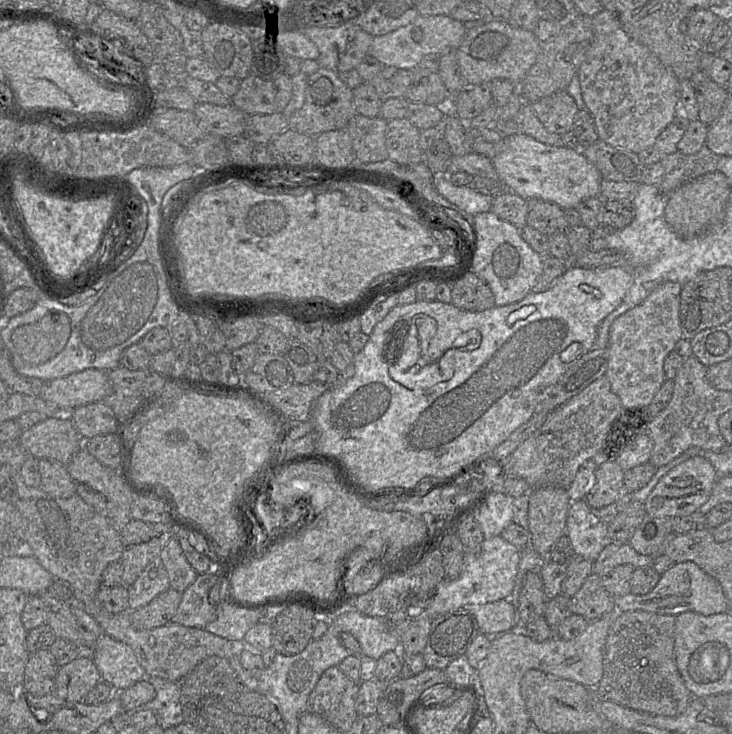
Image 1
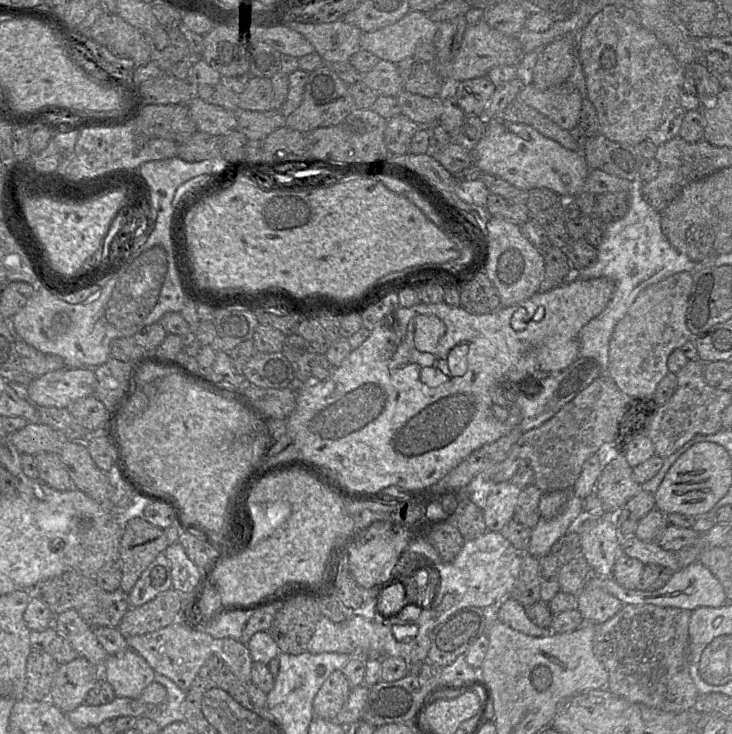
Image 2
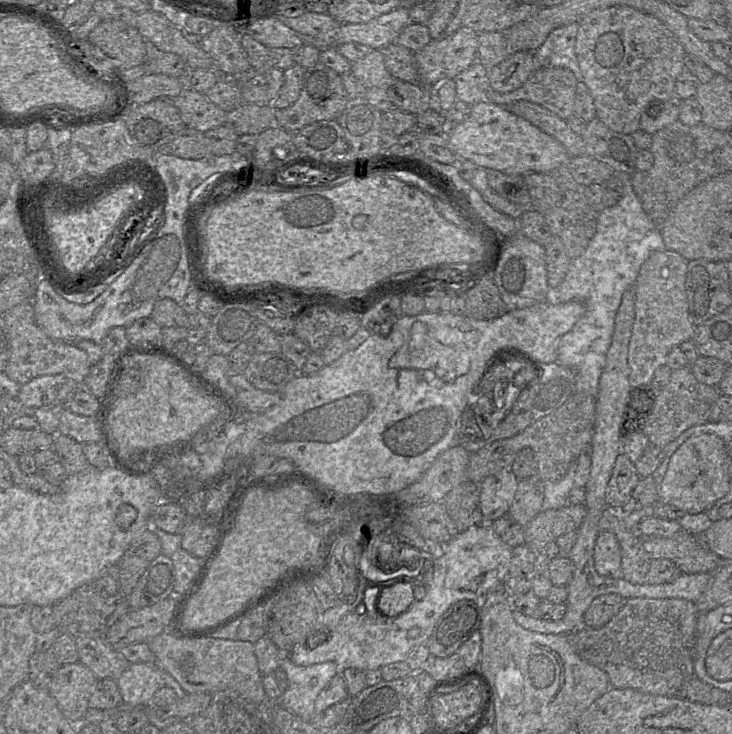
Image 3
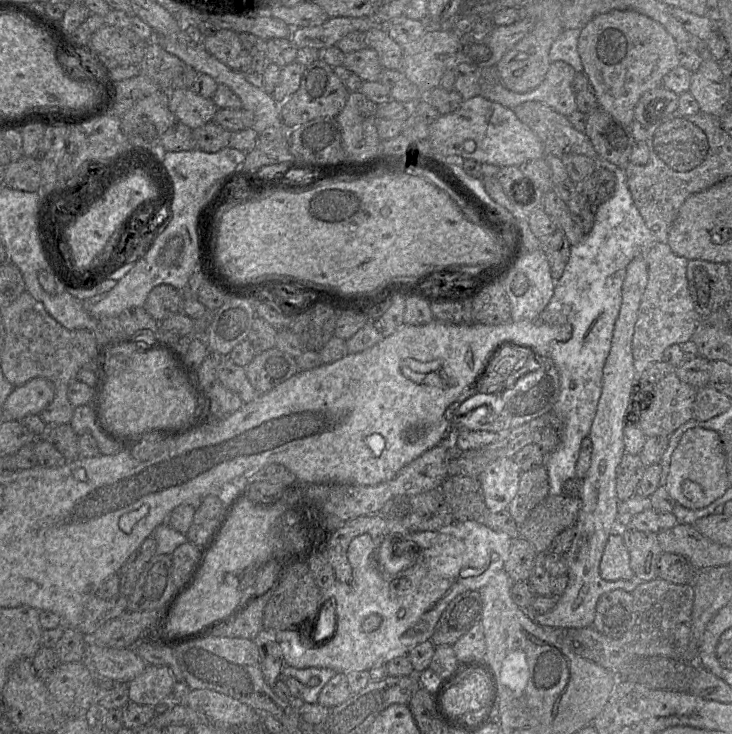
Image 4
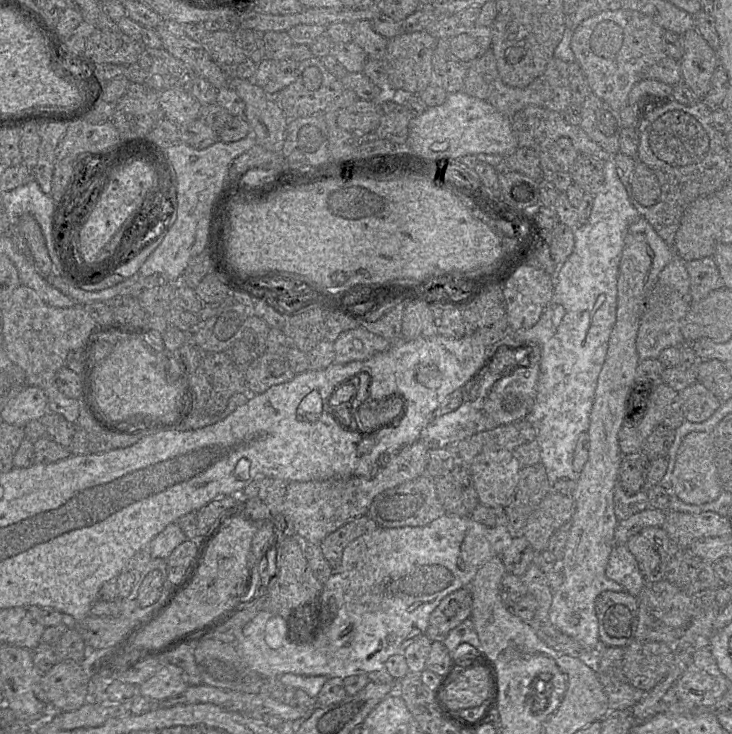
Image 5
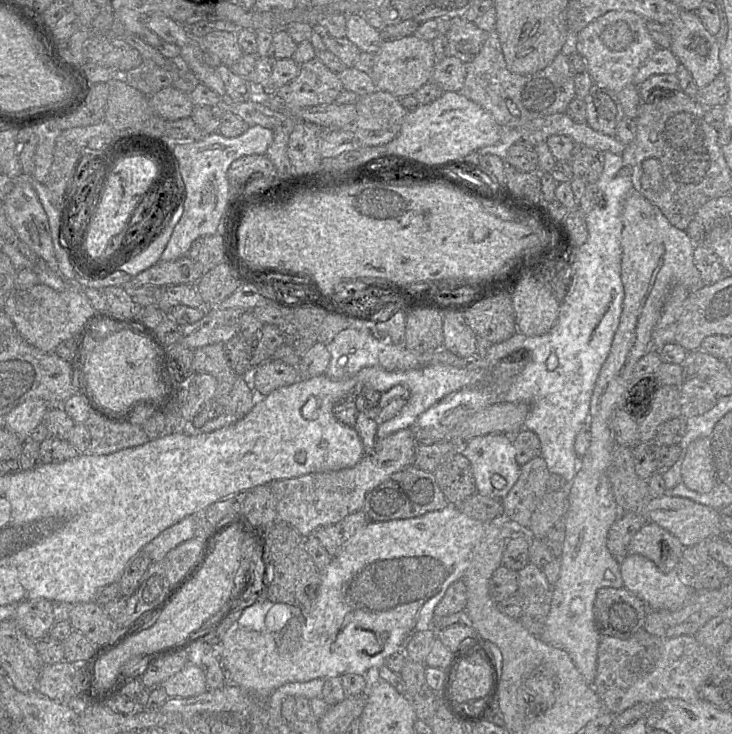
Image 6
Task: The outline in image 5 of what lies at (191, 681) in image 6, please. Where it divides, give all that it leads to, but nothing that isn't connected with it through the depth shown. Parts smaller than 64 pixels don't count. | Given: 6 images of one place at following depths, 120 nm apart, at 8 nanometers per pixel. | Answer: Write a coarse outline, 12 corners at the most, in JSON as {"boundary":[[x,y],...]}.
{"boundary":[[163,664],[138,694],[163,702],[188,687],[180,667]]}

